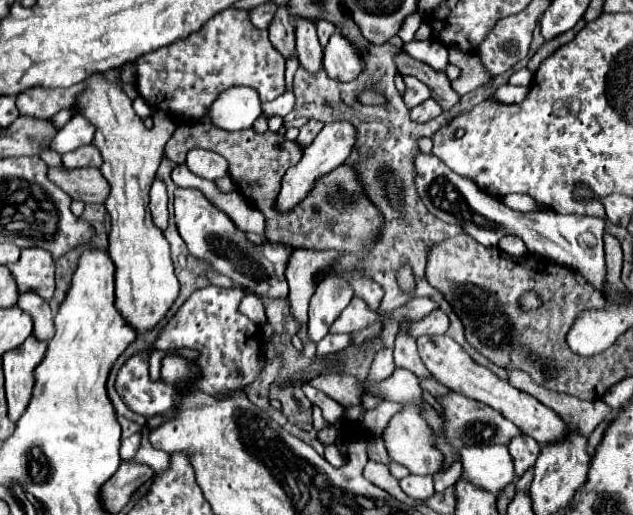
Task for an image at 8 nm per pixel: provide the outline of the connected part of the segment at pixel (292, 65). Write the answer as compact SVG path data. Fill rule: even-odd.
M297 57L287 59L287 71L285 71L285 87L287 87L287 91L293 89L293 75L295 75L297 69L299 69L299 61L297 61Z

